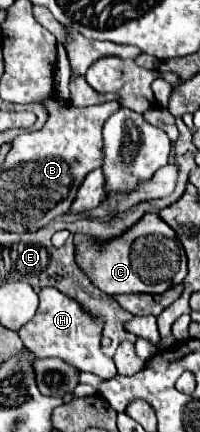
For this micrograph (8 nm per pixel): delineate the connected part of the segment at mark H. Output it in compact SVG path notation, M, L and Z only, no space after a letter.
M42 288L38 292L40 306L38 312L30 322L26 322L18 334L24 346L36 354L36 358L60 358L80 372L92 372L100 378L112 378L116 374L116 366L112 358L104 356L100 350L100 334L102 334L102 320L92 318L86 314L78 302L64 296L56 288Z

